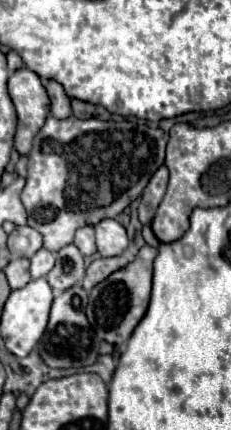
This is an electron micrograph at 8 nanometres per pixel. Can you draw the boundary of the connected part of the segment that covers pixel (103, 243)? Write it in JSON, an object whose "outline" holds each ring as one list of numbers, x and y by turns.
{"outline":[[103,219,95,225,97,235,97,251,101,257,121,255,127,249,127,233,121,223,115,219]]}

